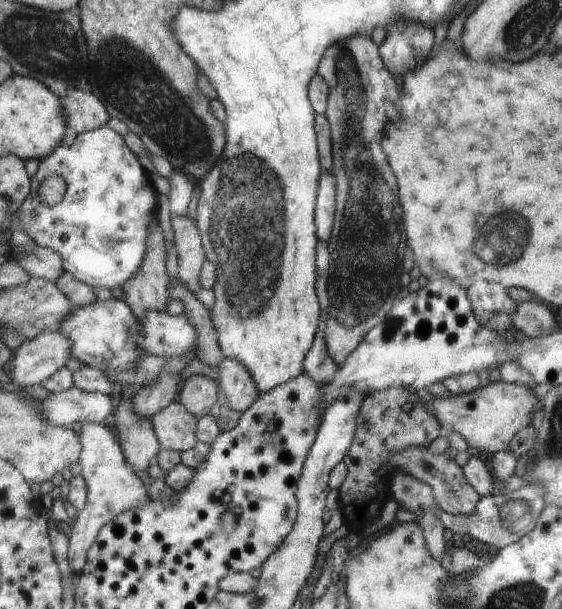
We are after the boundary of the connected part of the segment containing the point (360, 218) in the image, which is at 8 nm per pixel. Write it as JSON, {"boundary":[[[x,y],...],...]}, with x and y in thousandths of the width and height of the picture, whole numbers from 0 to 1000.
{"boundary":[[[660,57],[621,61],[610,69],[585,74],[577,87],[578,100],[571,100],[568,120],[584,140],[589,159],[584,164],[580,194],[587,202],[591,232],[591,282],[598,294],[596,363],[589,392],[585,392],[584,425],[587,466],[582,470],[585,488],[585,517],[578,527],[578,563],[582,580],[598,599],[610,599],[635,567],[648,560],[655,547],[681,532],[705,498],[703,488],[715,475],[710,455],[717,448],[717,424],[724,402],[724,383],[717,376],[717,363],[710,356],[710,304],[696,284],[689,255],[681,255],[674,232],[681,228],[685,212],[685,166],[703,172],[710,169],[706,133],[690,117],[678,97],[678,74],[664,67]]]}

